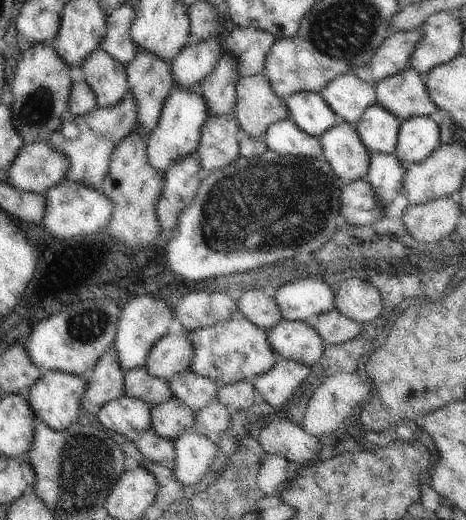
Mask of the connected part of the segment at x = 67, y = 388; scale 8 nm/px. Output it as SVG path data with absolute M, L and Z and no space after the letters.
M48 369L34 383L28 400L38 420L48 424L52 430L63 431L78 423L78 412L83 408L81 400L88 385L87 376L75 375L58 369Z

